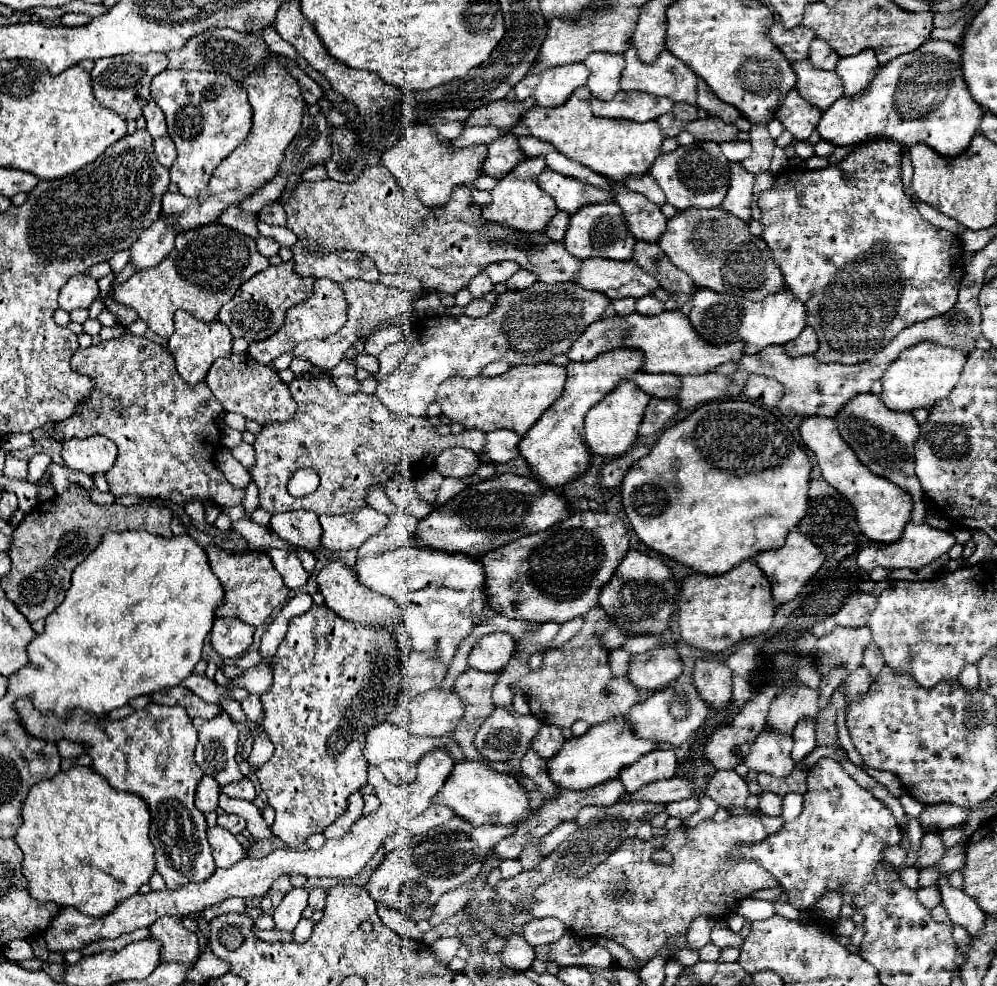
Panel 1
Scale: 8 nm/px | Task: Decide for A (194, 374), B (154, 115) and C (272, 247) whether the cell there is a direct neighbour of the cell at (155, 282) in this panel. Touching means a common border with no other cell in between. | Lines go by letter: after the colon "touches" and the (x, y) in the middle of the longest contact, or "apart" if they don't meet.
A: touches (191, 316)
B: apart
C: touches (258, 250)

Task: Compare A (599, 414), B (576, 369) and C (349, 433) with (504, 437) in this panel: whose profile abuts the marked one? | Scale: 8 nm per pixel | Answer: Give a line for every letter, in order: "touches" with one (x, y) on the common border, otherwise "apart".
A: apart
B: touches (517, 446)
C: touches (484, 444)

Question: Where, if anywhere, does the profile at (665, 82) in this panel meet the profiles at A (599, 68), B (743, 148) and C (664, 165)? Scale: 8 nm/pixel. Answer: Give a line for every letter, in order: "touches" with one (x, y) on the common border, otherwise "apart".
A: touches (621, 71)
B: apart
C: apart

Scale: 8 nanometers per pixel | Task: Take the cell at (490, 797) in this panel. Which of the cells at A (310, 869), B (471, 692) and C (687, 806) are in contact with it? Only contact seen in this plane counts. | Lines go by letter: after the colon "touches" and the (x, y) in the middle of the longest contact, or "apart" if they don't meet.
A: touches (445, 779)
B: touches (488, 766)
C: apart

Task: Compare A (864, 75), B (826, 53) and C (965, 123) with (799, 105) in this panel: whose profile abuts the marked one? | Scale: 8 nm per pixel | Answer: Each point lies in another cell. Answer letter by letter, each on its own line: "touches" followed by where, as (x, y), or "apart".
A: apart
B: apart
C: touches (819, 120)

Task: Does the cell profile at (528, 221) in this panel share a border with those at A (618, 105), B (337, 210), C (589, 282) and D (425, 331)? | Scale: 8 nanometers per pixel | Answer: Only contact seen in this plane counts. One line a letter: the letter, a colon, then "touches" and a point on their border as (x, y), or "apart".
A: apart
B: touches (507, 226)
C: apart
D: apart

